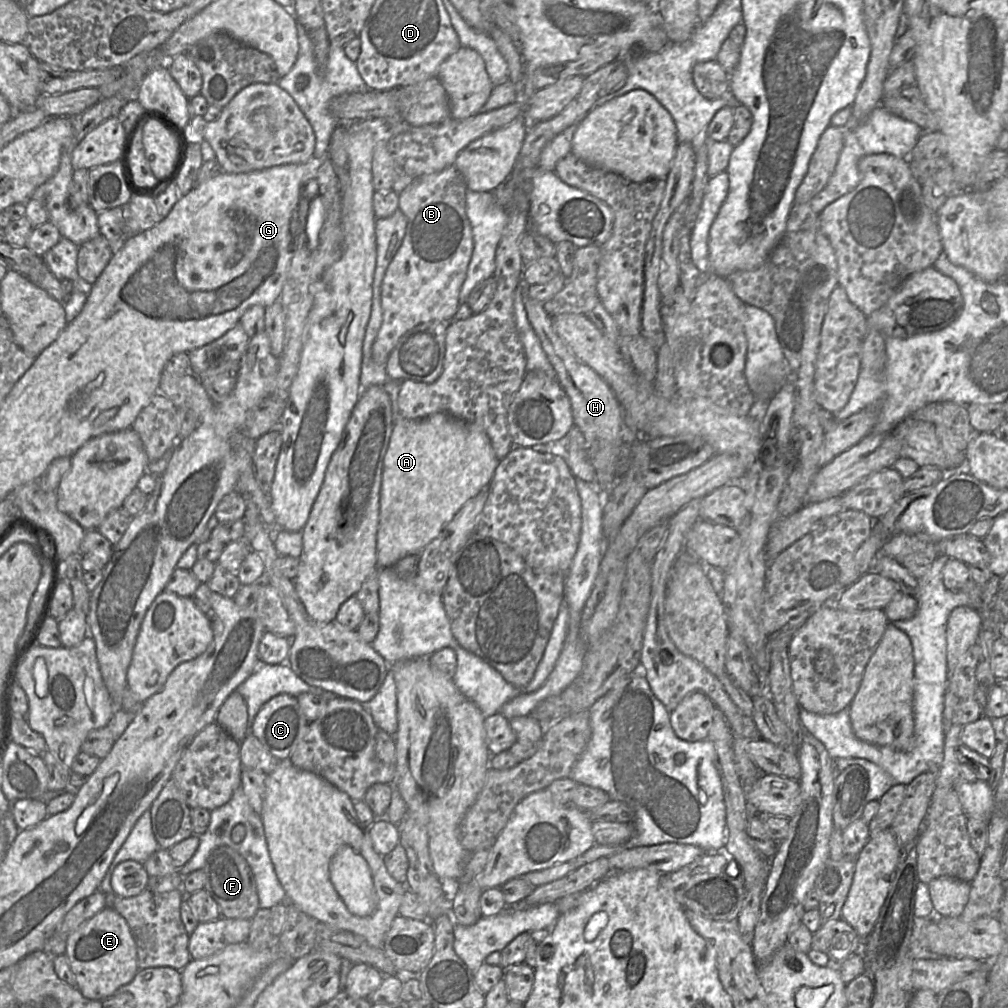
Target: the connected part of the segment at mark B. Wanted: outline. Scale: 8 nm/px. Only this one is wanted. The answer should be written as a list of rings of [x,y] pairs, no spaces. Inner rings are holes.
[[[453,165],[420,177],[398,194],[399,209],[407,218],[407,228],[381,284],[383,319],[372,346],[374,362],[385,364],[398,340],[417,325],[431,321],[453,321],[474,250],[472,227],[466,213],[467,190],[463,176]]]

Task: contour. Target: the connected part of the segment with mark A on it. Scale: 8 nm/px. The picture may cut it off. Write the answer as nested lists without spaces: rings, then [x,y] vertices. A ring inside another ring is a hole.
[[[444,412],[415,419],[400,415],[395,419],[383,461],[376,544],[377,566],[392,567],[406,556],[417,552],[420,554],[465,503],[488,487],[499,461],[489,437],[475,424]]]

